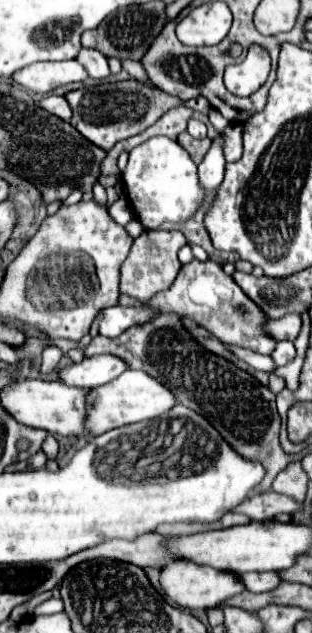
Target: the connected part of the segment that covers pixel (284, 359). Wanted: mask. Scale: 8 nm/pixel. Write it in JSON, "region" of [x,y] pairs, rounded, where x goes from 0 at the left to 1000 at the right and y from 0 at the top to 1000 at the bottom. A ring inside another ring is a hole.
{"region":[[[891,540],[885,550],[878,550],[878,556],[865,559],[865,566],[872,566],[872,572],[878,572],[885,578],[923,575],[942,562],[949,562],[949,553],[942,553],[936,540]]]}

